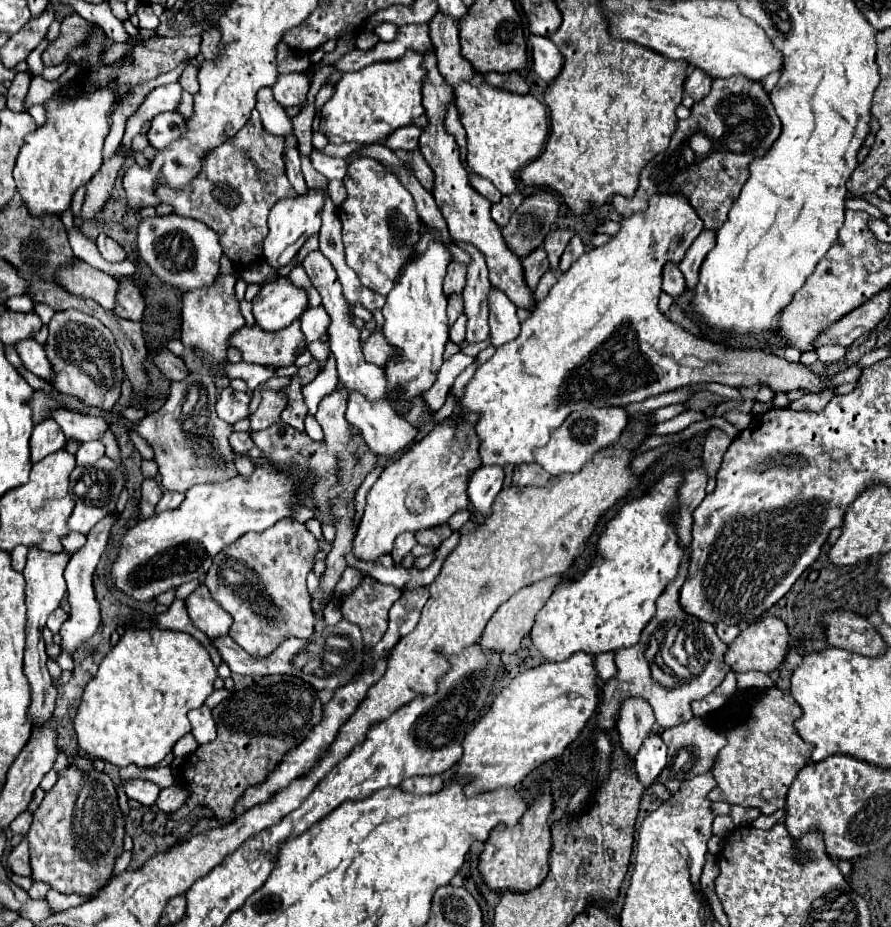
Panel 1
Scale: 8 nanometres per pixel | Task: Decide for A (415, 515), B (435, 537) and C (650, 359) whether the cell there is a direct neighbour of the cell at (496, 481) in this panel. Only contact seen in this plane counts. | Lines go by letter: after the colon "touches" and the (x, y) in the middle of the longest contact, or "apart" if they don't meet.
A: touches (467, 482)
B: apart
C: touches (492, 464)

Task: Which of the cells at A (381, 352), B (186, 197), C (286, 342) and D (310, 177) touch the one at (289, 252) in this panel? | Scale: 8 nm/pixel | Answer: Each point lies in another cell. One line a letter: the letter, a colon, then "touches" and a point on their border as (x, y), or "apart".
A: apart
B: touches (267, 223)
C: apart
D: touches (316, 188)

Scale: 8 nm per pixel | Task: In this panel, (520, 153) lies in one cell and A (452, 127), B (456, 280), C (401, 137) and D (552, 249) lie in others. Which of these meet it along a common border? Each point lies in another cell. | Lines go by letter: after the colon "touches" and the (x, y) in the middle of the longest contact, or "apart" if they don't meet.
A: touches (464, 131)
B: apart
C: apart
D: apart

